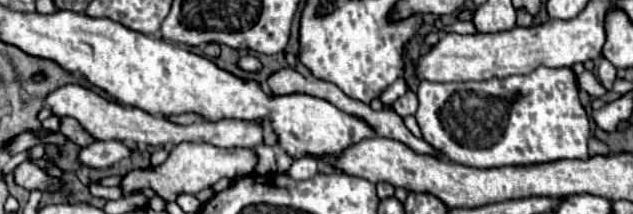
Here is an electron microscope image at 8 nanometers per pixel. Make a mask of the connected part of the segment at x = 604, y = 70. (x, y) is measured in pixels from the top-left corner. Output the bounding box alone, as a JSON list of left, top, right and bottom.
[599,60,615,90]

